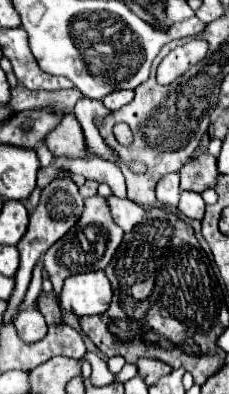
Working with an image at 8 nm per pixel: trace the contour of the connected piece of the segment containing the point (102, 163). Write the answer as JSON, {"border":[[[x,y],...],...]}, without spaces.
{"border":[[[56,158],[58,168],[66,168],[72,174],[82,174],[86,180],[104,182],[112,188],[112,194],[126,198],[126,184],[120,168],[104,158]]]}

